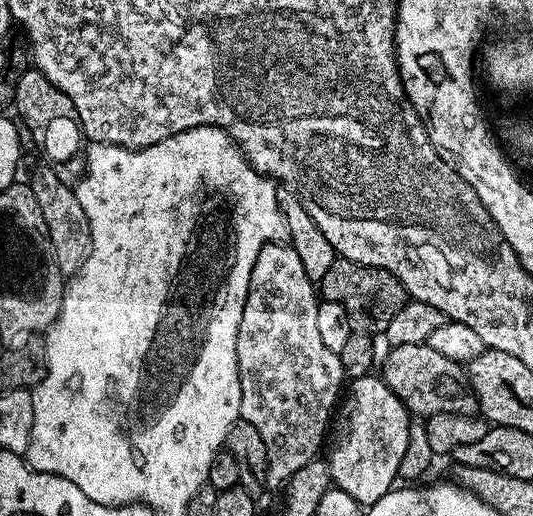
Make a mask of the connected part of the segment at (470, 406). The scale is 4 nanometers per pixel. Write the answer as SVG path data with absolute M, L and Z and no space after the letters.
M428 343L390 347L383 367L385 384L414 416L428 417L437 413L478 414L477 398L469 384L466 368L451 361L451 357L443 357L443 353L435 353L435 349L431 349Z

